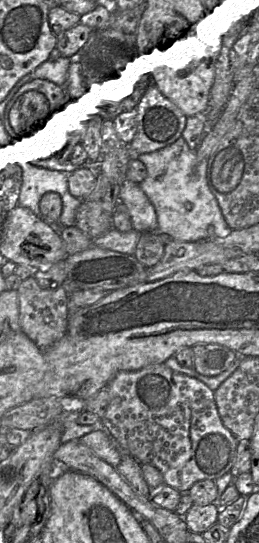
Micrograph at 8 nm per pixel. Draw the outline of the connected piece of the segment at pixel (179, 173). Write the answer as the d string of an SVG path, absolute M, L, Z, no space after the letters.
M182 137L162 146L130 149L130 154L138 157L145 165L145 172L138 178L137 183L154 206L158 232L167 234L170 239L184 242L224 237L230 233L232 229L227 225L219 204L207 183L208 159L199 160L196 151L191 149Z

